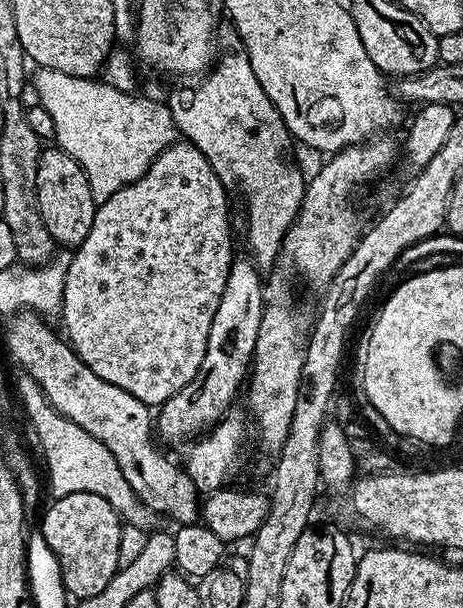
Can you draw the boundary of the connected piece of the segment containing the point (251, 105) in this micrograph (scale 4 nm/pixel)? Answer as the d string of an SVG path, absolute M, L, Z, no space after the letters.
M226 26L223 32L221 29L220 44L226 47L226 53L223 56L221 53L213 61L209 71L199 79L203 80L195 88L178 88L168 97L170 113L179 133L194 144L204 158L208 158L222 185L227 190L234 191L235 188L242 195L246 203L246 244L250 247L248 256L259 269L267 270L281 257L282 243L286 232L298 217L308 180L305 175L302 177L301 170L288 157L282 156L286 147L292 144L290 131L286 129L286 123L280 118L276 106L272 106L272 98L264 94L264 86L260 86L256 74L252 74L252 62L248 62L248 54L242 48L237 31L230 26Z

